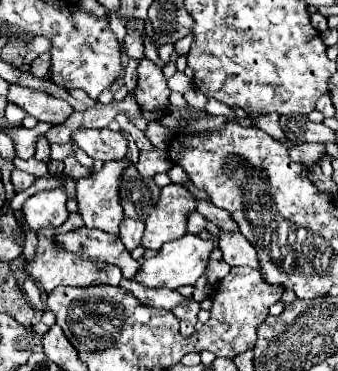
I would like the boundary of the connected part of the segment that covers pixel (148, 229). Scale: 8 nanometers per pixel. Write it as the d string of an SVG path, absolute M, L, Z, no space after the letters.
M181 184L161 188L161 198L145 222L141 244L149 250L159 250L163 242L181 238L187 232L187 214L195 210L191 192Z

